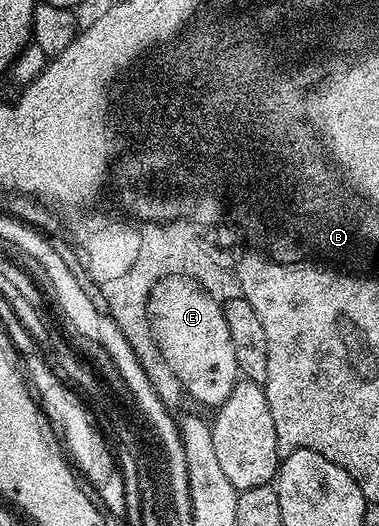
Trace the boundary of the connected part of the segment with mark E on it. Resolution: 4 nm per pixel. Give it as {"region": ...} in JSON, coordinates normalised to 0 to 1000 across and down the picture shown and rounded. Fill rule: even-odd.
{"region":[[[483,523],[414,546],[404,574],[412,644],[464,702],[456,719],[485,730],[507,757],[541,766],[551,778],[578,774],[628,726],[617,656],[607,656],[607,625],[596,625],[588,582],[533,544]]]}

